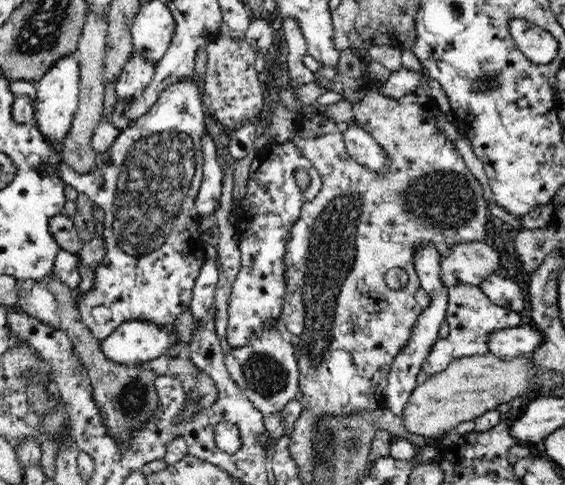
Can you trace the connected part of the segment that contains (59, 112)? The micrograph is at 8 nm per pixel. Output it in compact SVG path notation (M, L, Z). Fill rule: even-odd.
M77 53L70 54L36 81L35 122L45 139L64 144L65 136L73 124L73 116L79 103L80 64Z

